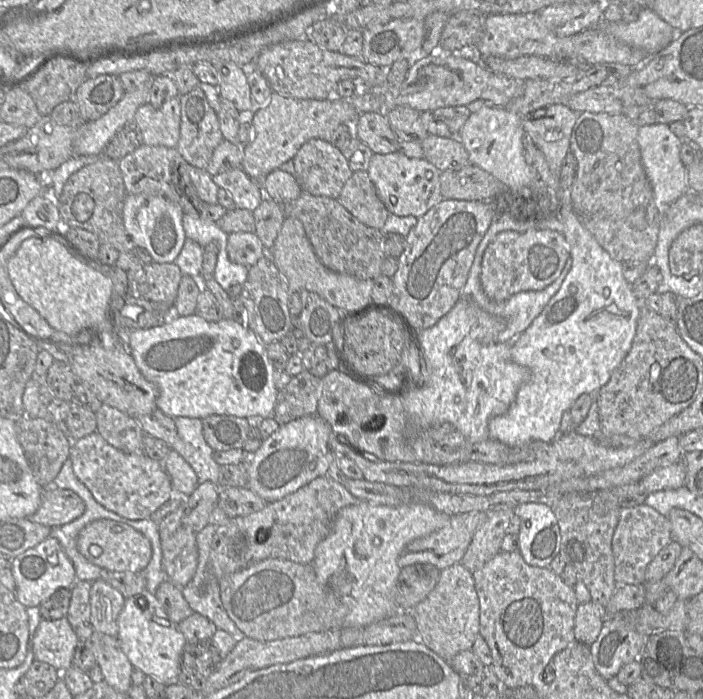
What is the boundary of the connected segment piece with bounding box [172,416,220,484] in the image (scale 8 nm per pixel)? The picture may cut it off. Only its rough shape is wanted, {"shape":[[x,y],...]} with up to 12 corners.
{"shape":[[177,416],[172,445],[198,482],[218,484],[220,465],[202,420]]}

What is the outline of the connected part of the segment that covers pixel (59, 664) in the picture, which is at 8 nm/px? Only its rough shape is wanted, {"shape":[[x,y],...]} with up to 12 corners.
{"shape":[[66,617],[41,620],[34,660],[62,673],[79,641]]}

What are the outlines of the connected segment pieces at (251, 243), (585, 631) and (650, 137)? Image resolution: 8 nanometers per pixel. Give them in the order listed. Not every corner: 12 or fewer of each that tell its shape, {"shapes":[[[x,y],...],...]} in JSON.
{"shapes":[[[255,233],[228,235],[233,263],[250,267],[265,249]],[[594,601],[579,604],[576,641],[593,644],[602,630],[605,609]],[[639,127],[642,165],[661,211],[687,191],[682,140]]]}

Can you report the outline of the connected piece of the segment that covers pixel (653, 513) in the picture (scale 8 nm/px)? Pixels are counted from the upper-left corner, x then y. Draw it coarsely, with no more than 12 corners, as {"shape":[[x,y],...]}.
{"shape":[[625,504],[612,538],[617,585],[644,584],[671,541],[666,516]]}

